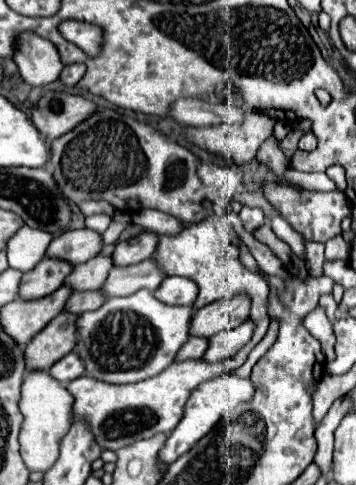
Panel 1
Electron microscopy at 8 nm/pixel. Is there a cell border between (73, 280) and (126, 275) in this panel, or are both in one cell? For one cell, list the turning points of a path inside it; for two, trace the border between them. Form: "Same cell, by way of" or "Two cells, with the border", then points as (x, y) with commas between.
Two cells, with the border (99, 290), (100, 288), (103, 288), (103, 285), (106, 283), (108, 276), (110, 275), (111, 271), (115, 268), (115, 266)

